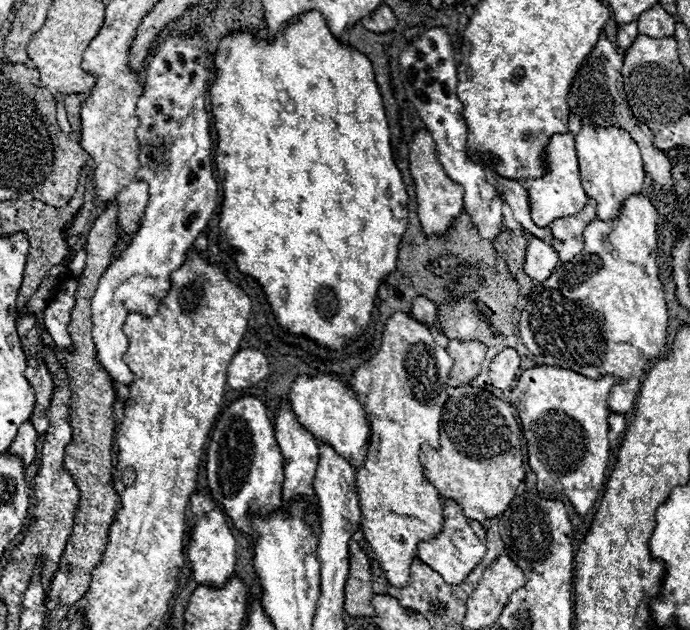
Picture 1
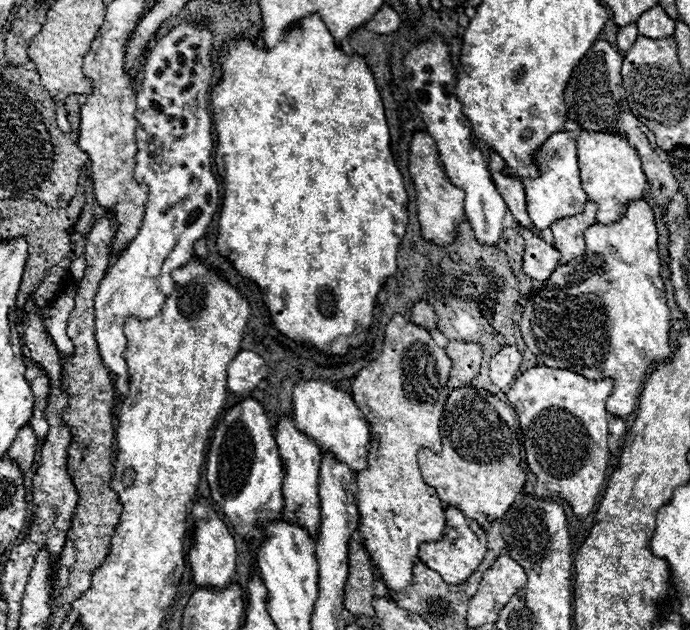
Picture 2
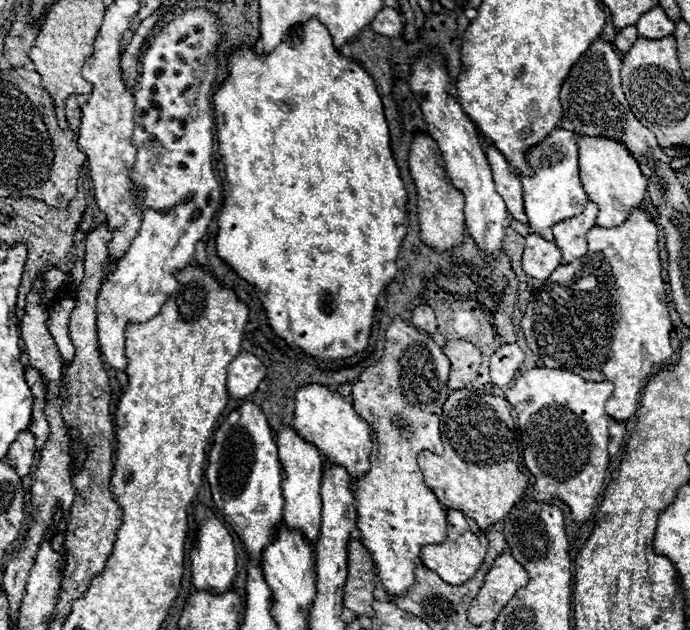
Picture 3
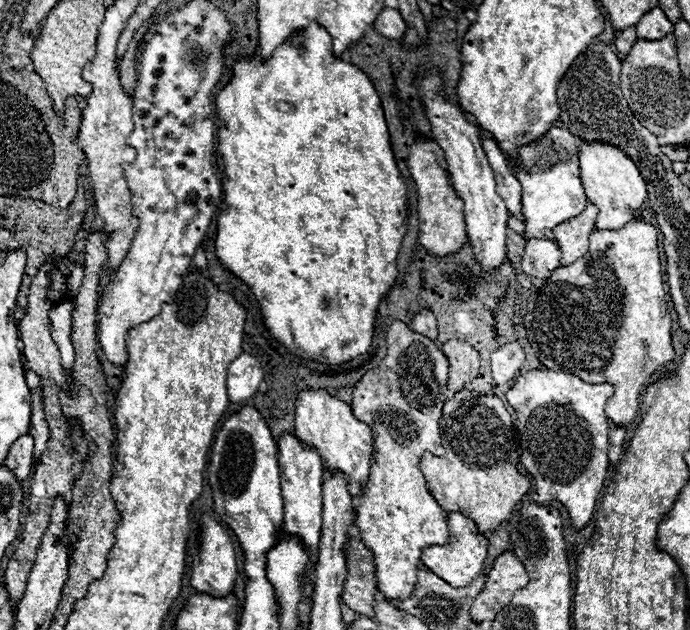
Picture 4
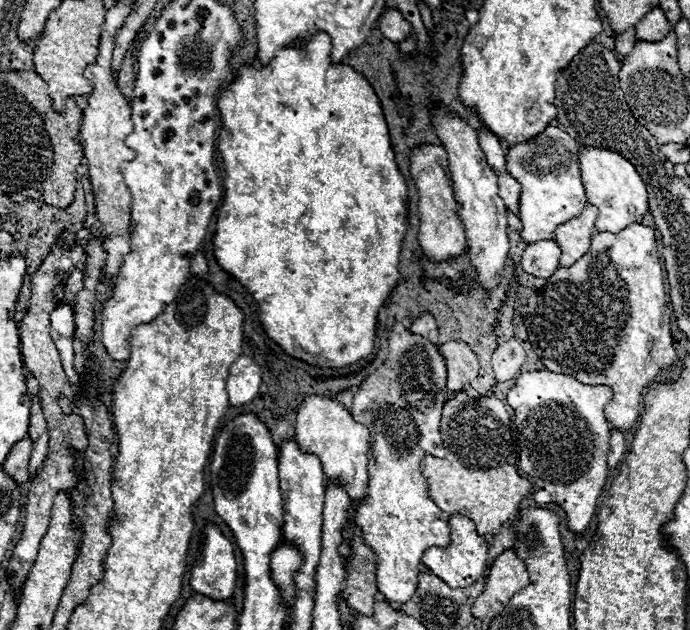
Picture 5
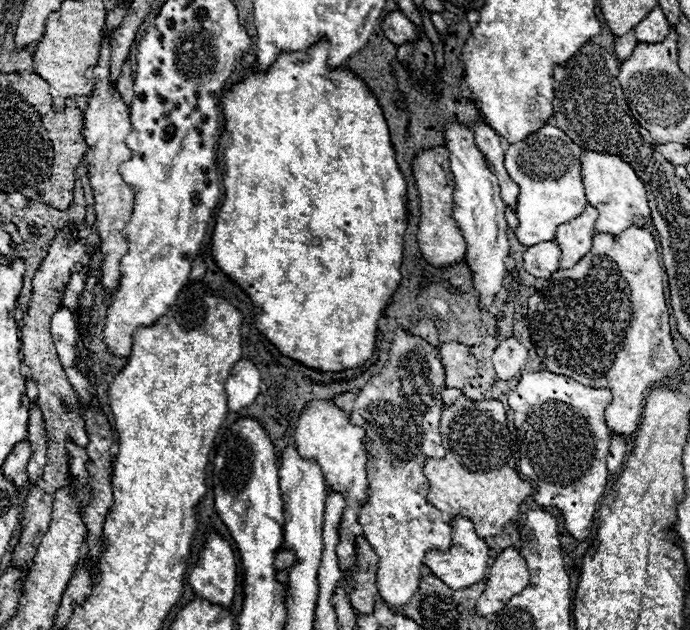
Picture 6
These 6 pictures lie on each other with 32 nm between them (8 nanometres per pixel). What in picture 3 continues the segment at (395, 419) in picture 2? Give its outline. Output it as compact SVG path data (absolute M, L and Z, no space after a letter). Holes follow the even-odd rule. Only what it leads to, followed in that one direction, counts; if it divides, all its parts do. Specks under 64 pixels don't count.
M396 316L386 328L386 342L382 358L368 366L358 380L352 384L352 404L362 420L372 428L372 454L370 470L356 482L356 508L358 508L358 530L362 544L372 554L376 574L384 590L392 594L404 594L414 584L414 568L420 564L420 548L424 544L440 544L446 536L446 510L438 502L436 494L426 486L418 468L418 452L430 450L442 452L440 440L440 414L450 394L446 388L450 372L450 360L444 350L422 330L410 326L406 320Z

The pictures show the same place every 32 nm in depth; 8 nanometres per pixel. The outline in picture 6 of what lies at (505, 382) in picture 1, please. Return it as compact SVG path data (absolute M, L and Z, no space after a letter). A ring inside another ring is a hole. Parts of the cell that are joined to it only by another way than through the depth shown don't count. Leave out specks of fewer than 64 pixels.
M512 336L498 344L498 348L492 354L492 364L498 380L512 380L522 374L522 368L526 364L526 350L524 346Z

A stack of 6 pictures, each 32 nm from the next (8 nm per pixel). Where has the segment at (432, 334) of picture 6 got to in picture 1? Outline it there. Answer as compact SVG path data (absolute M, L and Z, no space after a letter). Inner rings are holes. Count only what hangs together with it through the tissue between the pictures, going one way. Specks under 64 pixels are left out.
M416 296L412 302L412 316L416 316L416 320L426 322L428 326L434 322L436 318L436 306L432 300L428 300L426 296Z

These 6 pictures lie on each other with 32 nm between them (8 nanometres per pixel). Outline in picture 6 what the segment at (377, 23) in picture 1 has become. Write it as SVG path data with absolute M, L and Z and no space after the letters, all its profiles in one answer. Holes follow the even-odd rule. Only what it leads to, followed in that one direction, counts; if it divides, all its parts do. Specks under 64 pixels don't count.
M400 10L390 12L390 14L382 20L382 30L384 30L386 38L392 40L392 42L398 44L398 46L404 44L404 42L416 40L416 36L418 36L414 24L412 24Z

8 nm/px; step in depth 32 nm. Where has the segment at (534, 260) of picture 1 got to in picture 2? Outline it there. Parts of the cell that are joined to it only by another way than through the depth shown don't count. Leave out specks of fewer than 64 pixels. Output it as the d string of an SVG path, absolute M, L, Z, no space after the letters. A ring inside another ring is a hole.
M524 228L524 232L520 232L526 240L526 250L524 250L524 272L538 280L544 282L550 278L550 274L558 268L560 264L560 252L552 246L546 244L544 240L540 240L536 234L528 232Z

